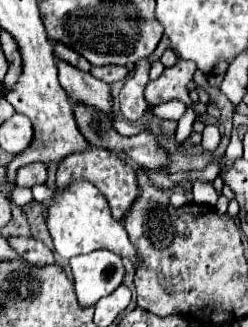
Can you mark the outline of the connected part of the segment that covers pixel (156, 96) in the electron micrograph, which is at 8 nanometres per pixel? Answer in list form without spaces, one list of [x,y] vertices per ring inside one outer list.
[[[179,59],[173,67],[167,67],[159,79],[153,79],[145,87],[145,99],[151,105],[159,105],[165,101],[179,100],[192,107],[195,113],[205,113],[207,105],[203,103],[194,104],[189,97],[189,83],[193,81],[193,73],[197,67],[193,61]]]

